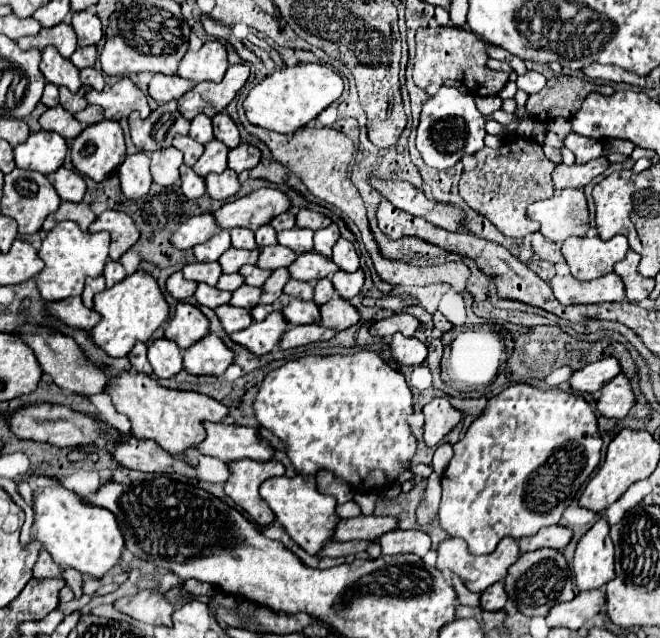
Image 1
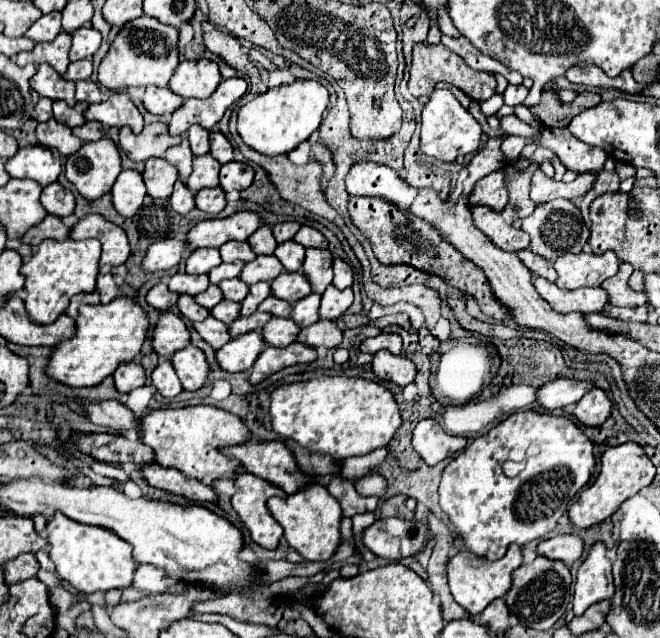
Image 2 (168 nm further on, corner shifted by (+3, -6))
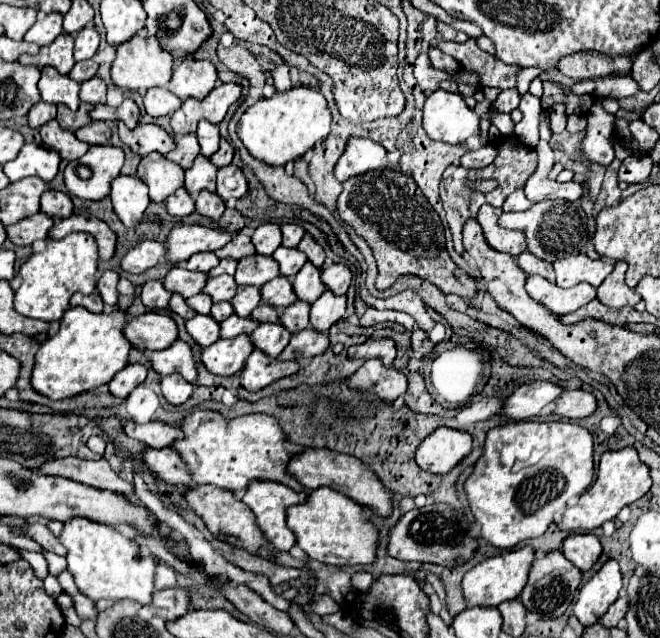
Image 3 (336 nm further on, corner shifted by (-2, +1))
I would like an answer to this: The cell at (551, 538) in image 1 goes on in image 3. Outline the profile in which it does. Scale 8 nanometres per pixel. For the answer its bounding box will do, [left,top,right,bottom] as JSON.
[562,534,602,572]

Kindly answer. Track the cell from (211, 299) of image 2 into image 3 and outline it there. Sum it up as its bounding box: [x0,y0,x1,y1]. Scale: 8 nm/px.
[186,292,212,314]

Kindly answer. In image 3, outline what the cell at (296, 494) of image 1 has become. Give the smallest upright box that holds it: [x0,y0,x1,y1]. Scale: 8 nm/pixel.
[288,488,378,566]

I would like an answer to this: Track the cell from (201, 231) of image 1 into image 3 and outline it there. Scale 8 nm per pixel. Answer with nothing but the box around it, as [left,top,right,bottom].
[120,240,164,274]

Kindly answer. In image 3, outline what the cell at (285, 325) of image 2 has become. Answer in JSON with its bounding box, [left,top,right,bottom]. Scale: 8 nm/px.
[250,324,290,358]

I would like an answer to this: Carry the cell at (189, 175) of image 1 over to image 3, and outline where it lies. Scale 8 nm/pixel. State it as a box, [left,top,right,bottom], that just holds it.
[166,188,194,218]

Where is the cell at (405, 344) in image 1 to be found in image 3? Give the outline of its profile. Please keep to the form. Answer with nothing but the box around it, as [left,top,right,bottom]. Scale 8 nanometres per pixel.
[348,360,408,402]

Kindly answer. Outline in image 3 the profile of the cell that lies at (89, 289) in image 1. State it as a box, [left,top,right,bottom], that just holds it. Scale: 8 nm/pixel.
[70,292,104,312]

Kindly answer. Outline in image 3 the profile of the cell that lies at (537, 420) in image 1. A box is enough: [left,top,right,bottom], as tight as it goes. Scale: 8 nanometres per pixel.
[464,422,594,548]

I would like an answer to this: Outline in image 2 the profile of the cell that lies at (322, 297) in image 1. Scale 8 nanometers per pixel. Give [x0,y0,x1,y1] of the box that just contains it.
[293,293,321,327]

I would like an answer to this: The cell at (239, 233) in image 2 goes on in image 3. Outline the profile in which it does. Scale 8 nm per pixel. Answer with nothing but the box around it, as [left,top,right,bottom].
[166,226,234,264]

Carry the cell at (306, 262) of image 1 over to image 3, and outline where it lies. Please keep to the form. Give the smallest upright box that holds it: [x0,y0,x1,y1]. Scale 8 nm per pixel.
[260,276,294,308]

